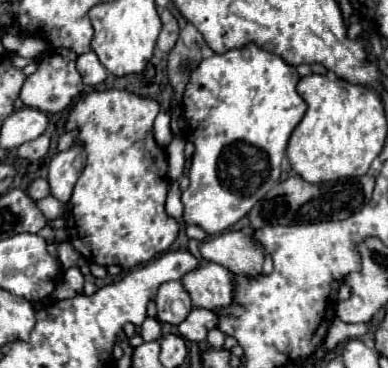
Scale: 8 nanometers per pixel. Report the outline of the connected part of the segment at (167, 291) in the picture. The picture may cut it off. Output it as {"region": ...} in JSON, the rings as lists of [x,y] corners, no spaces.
{"region":[[[180,281],[160,285],[154,301],[158,309],[158,321],[170,323],[170,325],[182,323],[186,315],[192,311],[190,295],[184,291]]]}

